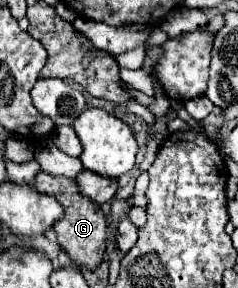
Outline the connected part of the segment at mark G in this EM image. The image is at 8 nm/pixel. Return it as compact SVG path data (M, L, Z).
M39 173L35 177L35 189L37 189L37 193L47 193L47 195L55 197L65 209L65 217L61 221L57 221L57 225L55 225L57 243L61 245L61 249L79 267L95 271L101 265L105 249L107 249L105 213L101 211L101 207L97 203L89 201L89 197L83 197L79 193L75 181L67 179L67 177L53 177L53 175L47 175L47 173Z

